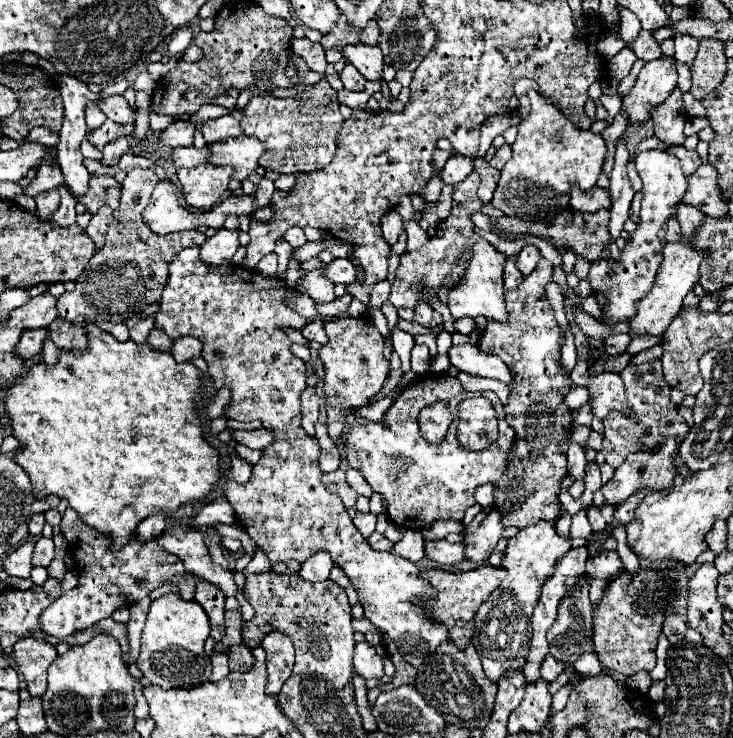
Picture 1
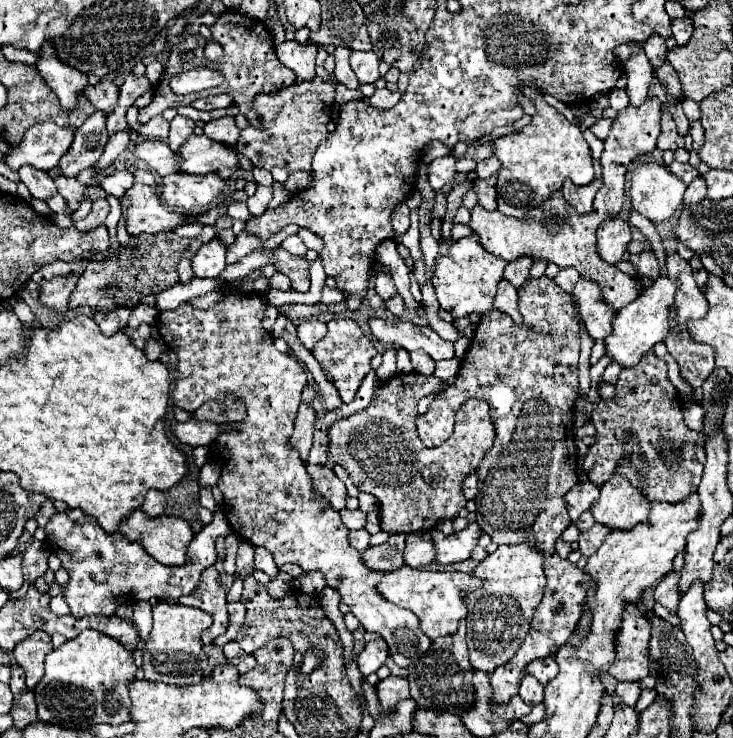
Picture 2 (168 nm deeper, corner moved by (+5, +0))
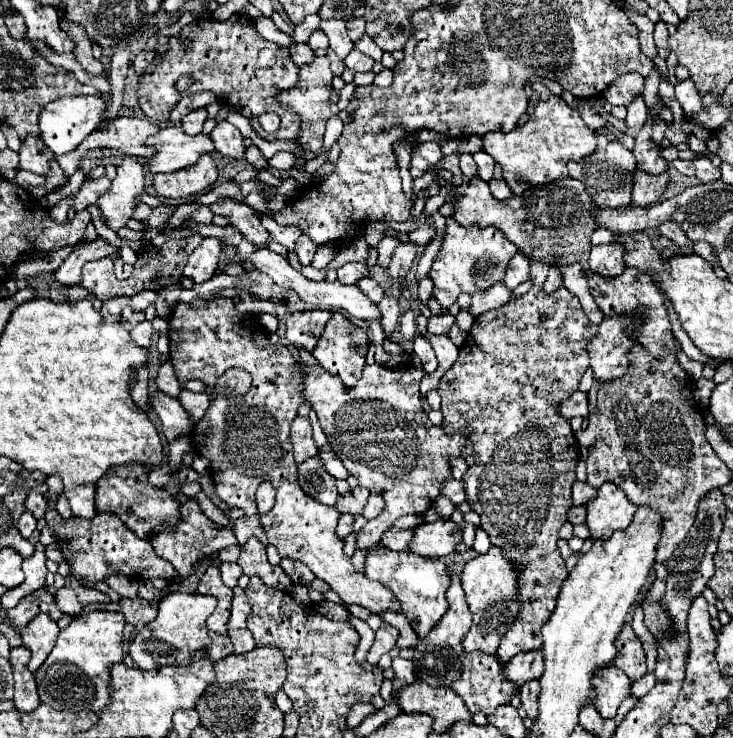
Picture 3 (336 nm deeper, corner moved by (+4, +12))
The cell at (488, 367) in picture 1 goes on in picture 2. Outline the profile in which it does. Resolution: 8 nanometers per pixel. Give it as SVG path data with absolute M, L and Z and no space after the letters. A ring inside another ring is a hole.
M370 318L370 330L382 344L398 342L404 350L424 350L432 360L454 358L454 342L442 340L430 326L416 326L412 322L384 322Z

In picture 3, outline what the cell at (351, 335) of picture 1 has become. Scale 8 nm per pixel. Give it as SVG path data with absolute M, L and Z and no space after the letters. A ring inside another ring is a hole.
M335 312L333 318L327 322L315 350L311 352L313 358L333 376L339 376L341 382L351 388L357 384L357 380L361 378L361 370L365 366L365 356L367 356L367 348L369 348L369 340L363 328L355 326L353 322L349 322L341 312Z

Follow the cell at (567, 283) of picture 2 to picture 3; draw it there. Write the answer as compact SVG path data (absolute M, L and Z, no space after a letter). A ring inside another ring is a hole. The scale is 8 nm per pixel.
M551 268L551 270L549 270L549 276L547 276L545 284L543 284L543 290L545 290L545 294L551 294L551 292L555 292L561 284L563 284L563 278L561 278L559 268Z

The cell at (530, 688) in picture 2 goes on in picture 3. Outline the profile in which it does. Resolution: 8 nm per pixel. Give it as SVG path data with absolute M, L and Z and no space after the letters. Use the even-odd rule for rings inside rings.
M531 680L531 682L525 682L521 688L521 704L527 712L527 716L531 720L537 720L537 696L539 696L539 682L537 680Z

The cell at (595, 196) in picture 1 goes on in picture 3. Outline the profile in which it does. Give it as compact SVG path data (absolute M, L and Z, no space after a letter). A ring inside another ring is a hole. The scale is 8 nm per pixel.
M609 142L605 150L595 150L593 156L587 156L585 160L571 164L571 176L579 178L585 184L585 190L591 196L591 202L599 208L629 206L631 204L631 190L633 190L633 182L635 182L635 172L637 172L635 156L619 142Z

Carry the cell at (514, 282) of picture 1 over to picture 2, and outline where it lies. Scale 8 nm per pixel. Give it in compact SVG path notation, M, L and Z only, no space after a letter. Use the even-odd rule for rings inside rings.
M502 280L498 284L498 294L496 294L496 300L494 300L494 308L510 314L514 318L514 322L520 324L520 312L516 308L516 300L518 300L516 288L512 288L512 284L508 284L508 280Z

